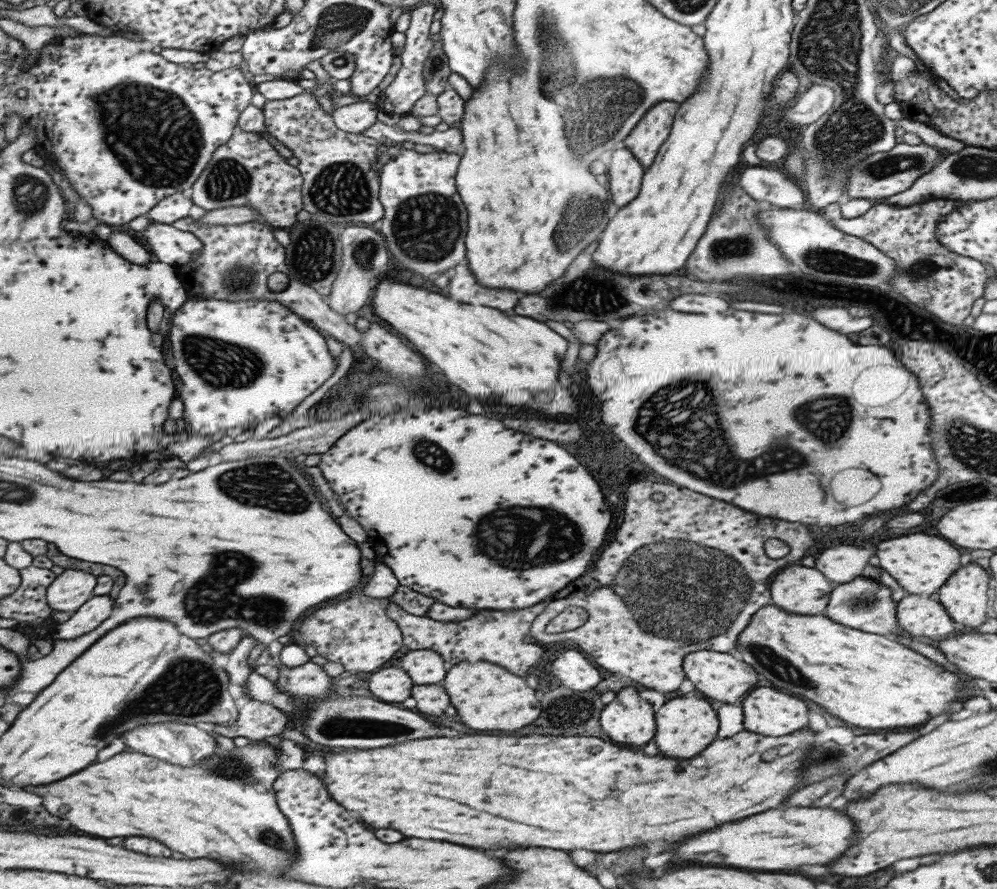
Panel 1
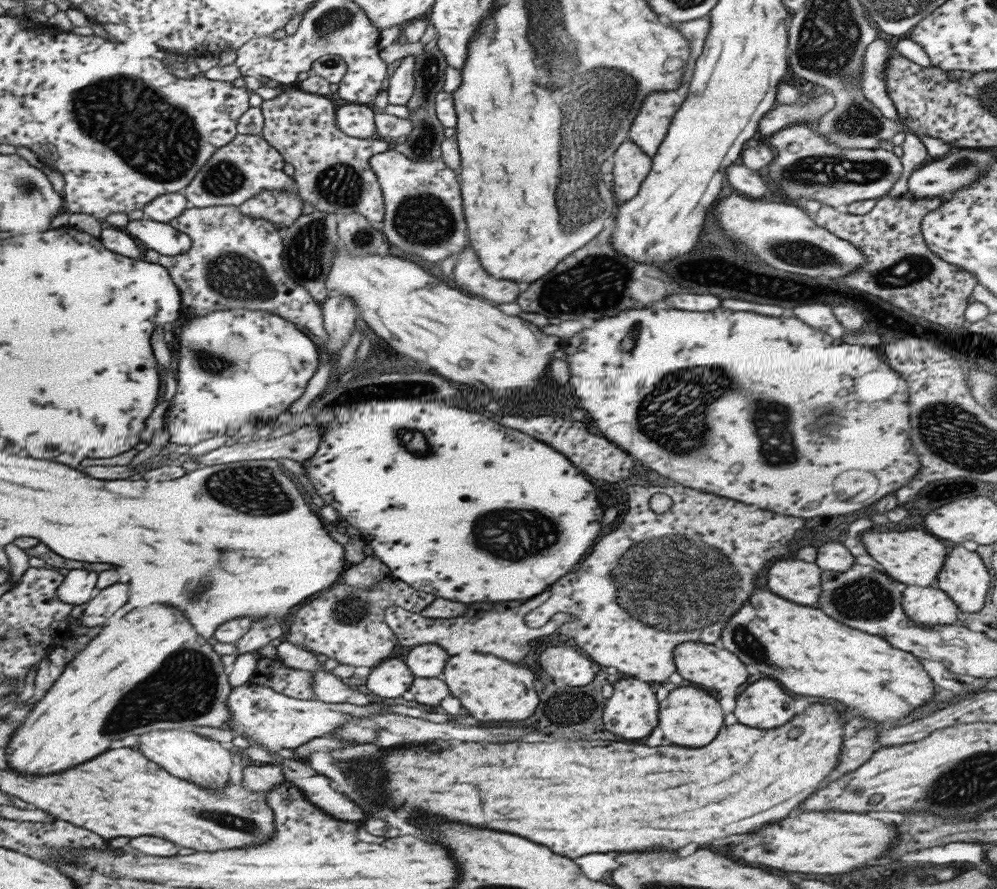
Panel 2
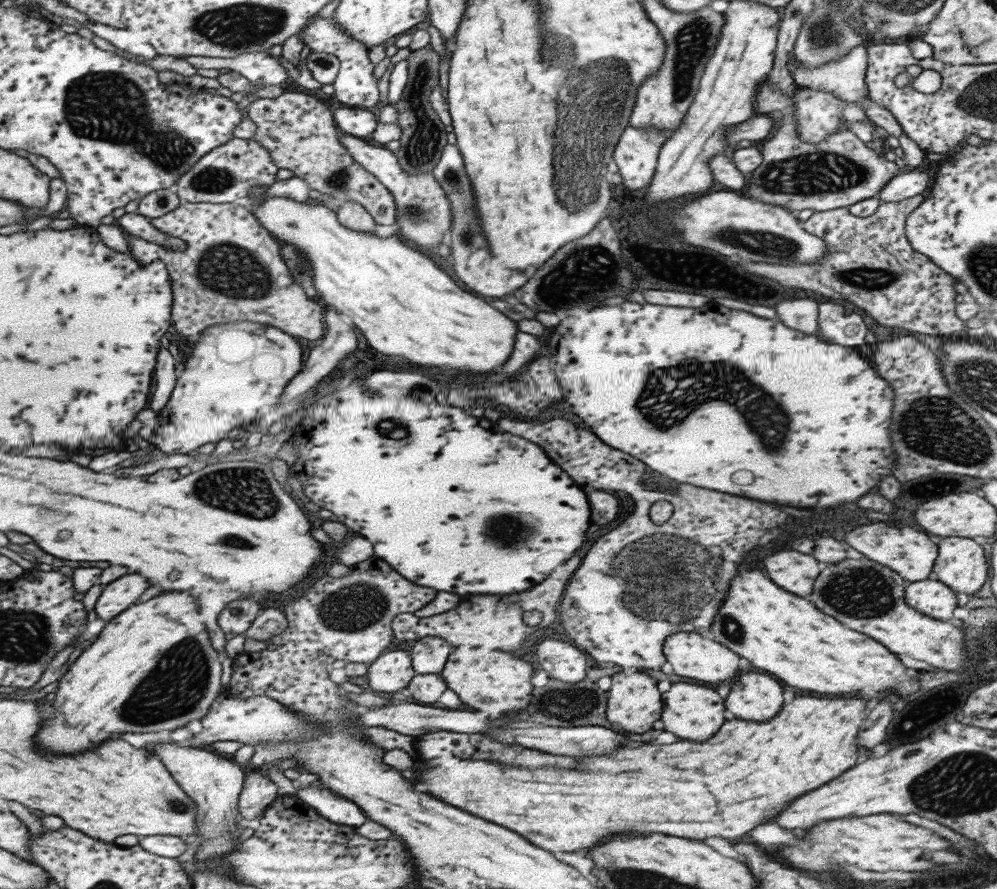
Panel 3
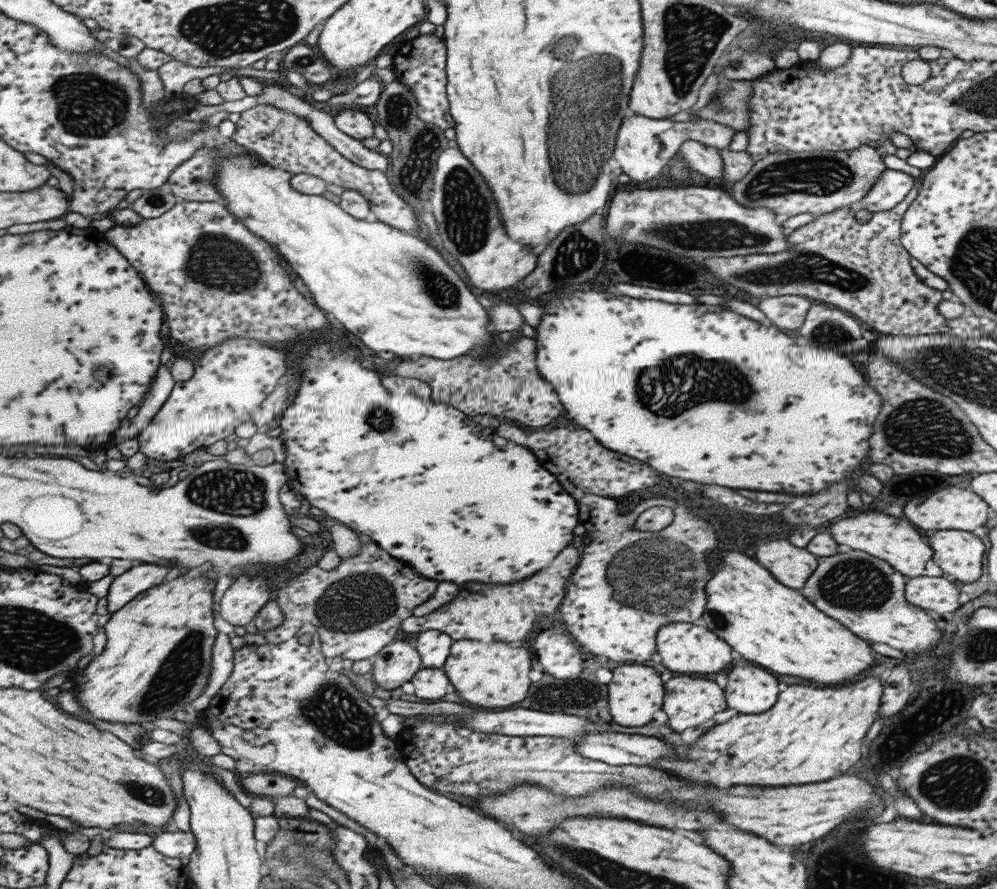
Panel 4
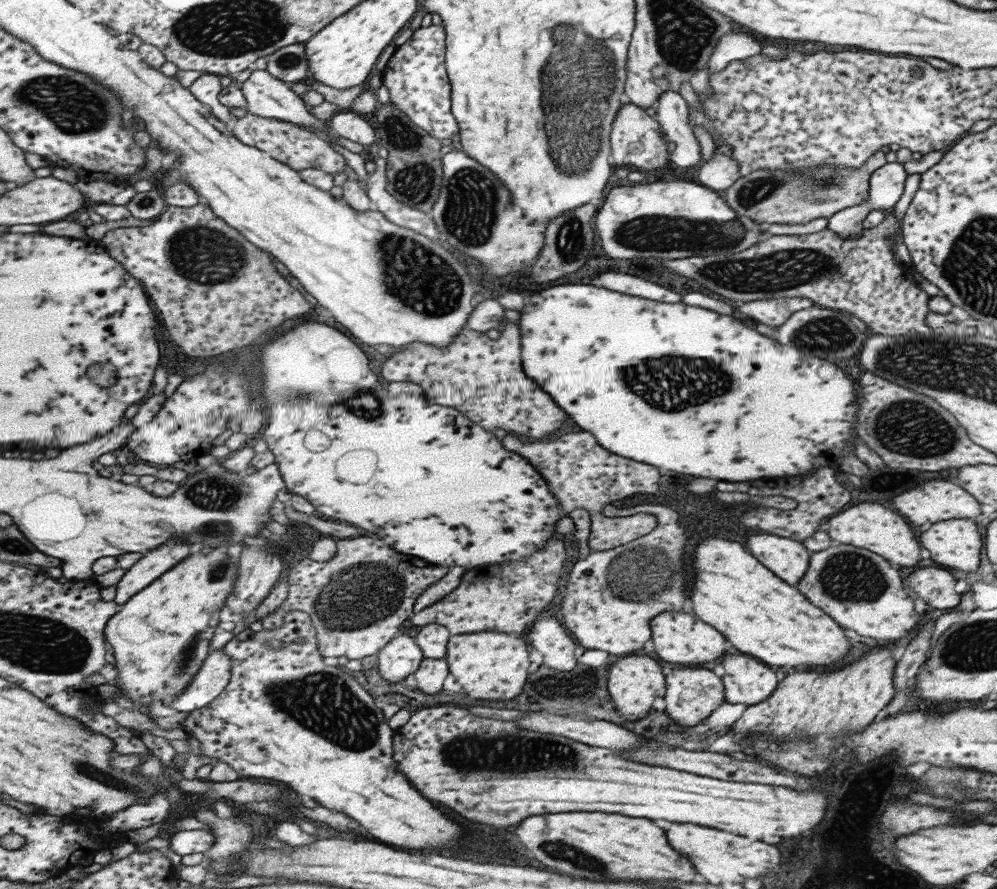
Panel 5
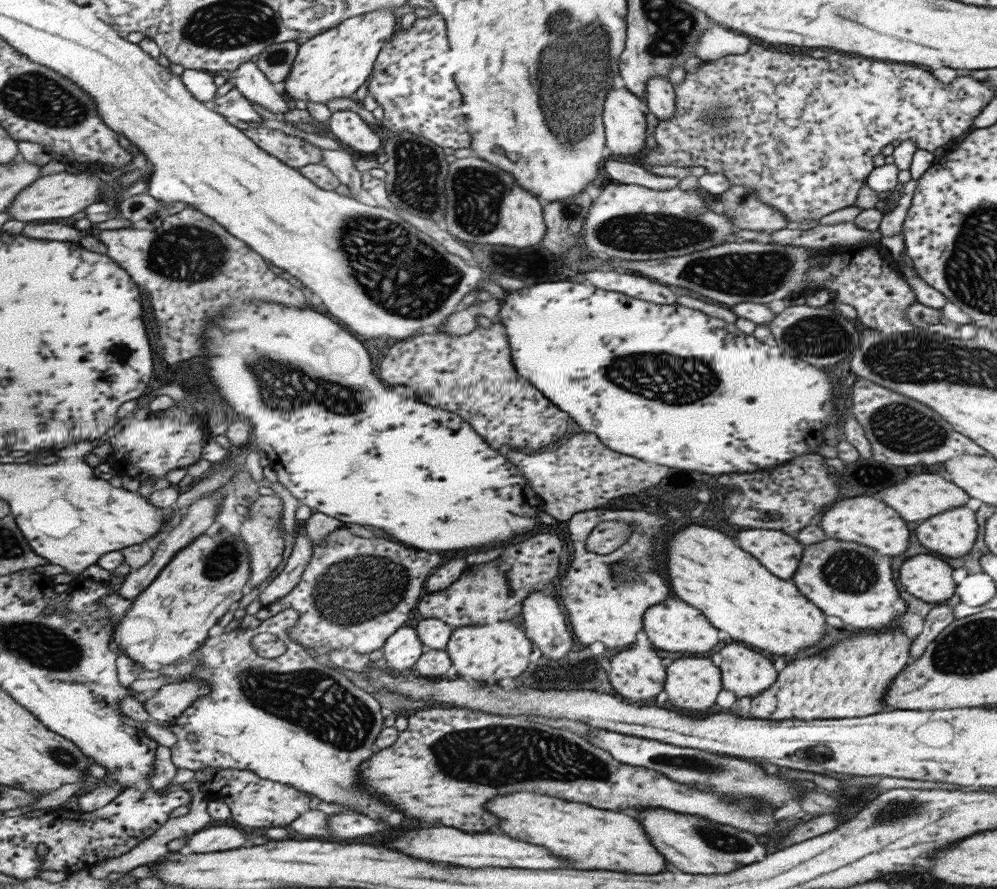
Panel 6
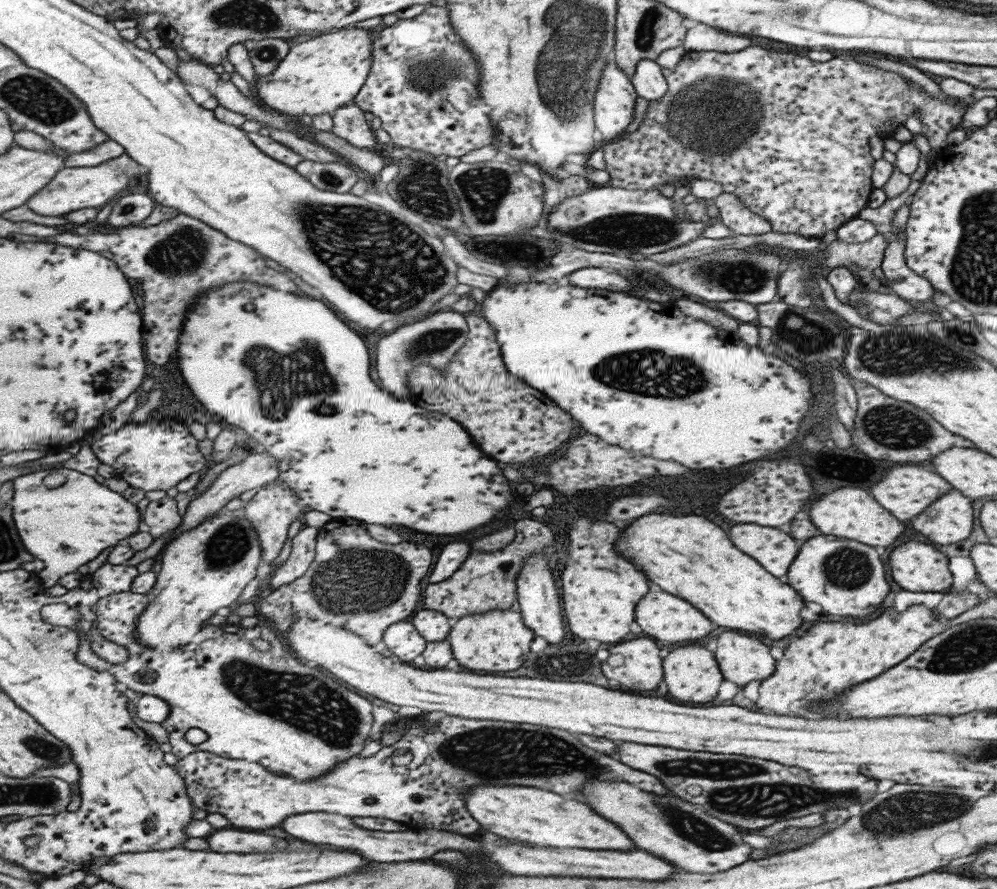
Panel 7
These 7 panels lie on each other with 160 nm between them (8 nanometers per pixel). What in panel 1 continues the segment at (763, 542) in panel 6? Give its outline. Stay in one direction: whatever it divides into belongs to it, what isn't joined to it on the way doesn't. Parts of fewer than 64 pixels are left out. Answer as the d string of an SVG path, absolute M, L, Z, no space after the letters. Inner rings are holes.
M814 566L783 567L770 582L770 602L798 615L822 614L832 584Z

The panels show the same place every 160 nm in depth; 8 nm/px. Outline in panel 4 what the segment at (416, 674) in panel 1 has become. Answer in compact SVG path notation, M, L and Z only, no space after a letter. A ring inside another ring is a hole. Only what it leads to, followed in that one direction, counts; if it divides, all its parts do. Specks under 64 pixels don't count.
M428 630L417 633L415 650L419 653L421 668L441 668L449 654L450 636L443 632Z

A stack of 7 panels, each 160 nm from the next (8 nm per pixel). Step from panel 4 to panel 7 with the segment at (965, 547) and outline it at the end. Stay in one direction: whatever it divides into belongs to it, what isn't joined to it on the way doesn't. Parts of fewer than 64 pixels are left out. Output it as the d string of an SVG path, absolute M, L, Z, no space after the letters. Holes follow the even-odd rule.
M951 488L951 492L945 492L929 508L919 512L919 516L915 516L913 528L927 536L928 542L947 546L969 536L972 522L970 500Z

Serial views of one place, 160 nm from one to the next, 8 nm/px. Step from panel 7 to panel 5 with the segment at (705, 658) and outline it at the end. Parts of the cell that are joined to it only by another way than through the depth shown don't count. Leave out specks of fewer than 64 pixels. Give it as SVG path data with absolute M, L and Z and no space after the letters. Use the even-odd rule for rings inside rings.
M691 666L687 668L673 668L665 676L665 712L677 724L695 726L703 718L709 716L723 702L723 686L721 680L705 666Z

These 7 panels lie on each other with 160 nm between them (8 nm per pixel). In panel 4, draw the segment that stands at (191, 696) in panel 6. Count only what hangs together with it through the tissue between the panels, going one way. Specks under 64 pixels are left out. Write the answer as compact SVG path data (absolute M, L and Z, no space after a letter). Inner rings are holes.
M219 632L215 639L214 647L211 648L211 674L201 696L191 704L195 712L204 710L214 694L223 686L232 671L232 652L229 645L229 636Z

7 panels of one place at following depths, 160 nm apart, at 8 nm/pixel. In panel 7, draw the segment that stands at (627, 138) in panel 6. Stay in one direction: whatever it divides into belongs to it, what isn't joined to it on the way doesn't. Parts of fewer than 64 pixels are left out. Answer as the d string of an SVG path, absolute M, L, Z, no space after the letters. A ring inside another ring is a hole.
M605 63L592 100L594 128L603 140L615 140L631 122L633 104L637 98L630 77L617 66Z

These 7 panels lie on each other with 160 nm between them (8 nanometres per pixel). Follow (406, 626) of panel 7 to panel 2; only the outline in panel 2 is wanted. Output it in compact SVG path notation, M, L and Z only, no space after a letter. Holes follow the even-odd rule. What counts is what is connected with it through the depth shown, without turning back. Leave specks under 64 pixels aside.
M387 658L366 676L366 687L379 698L397 698L412 685L414 676L403 659Z

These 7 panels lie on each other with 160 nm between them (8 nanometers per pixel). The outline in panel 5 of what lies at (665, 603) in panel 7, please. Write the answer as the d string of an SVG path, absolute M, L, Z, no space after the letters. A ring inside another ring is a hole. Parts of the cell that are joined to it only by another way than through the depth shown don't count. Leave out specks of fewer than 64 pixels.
M660 612L651 622L651 642L655 646L655 654L661 660L681 664L681 666L703 666L706 662L714 661L723 656L725 638L704 622L693 620L688 612Z

